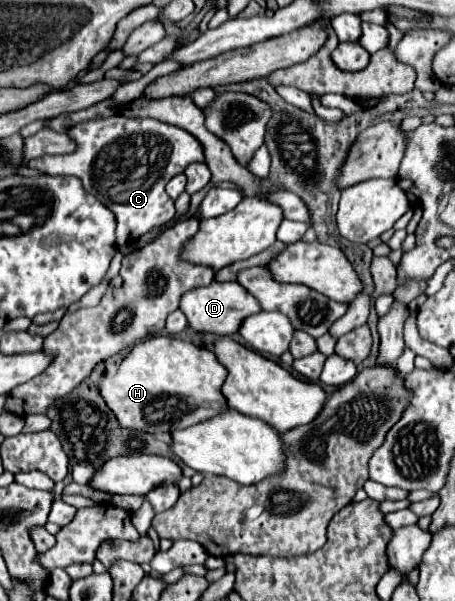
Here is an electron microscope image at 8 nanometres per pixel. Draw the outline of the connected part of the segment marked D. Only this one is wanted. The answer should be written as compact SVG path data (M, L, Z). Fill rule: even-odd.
M213 281L207 287L187 291L181 299L181 311L187 315L187 321L195 331L205 331L205 333L213 333L213 335L233 335L233 333L237 333L237 329L241 327L241 321L245 321L245 317L261 311L261 305L239 283Z

